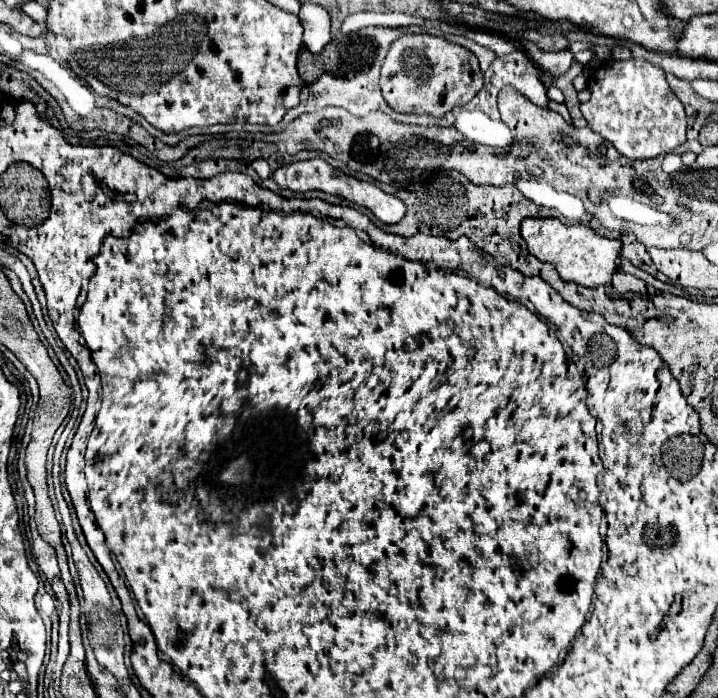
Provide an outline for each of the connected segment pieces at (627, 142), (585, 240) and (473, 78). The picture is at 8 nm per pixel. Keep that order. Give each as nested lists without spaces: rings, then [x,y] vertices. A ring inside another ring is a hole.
[[[645,59],[607,61],[589,75],[591,99],[583,103],[583,117],[589,127],[617,147],[629,159],[651,159],[679,147],[685,141],[685,111],[671,93],[663,69]]]
[[[527,217],[521,221],[521,237],[527,243],[531,255],[539,261],[551,263],[563,281],[571,281],[583,287],[599,287],[611,281],[611,275],[619,267],[619,239],[605,239],[599,237],[591,227],[577,223],[577,225],[563,225],[555,217],[535,219]]]
[[[413,33],[399,37],[381,69],[381,91],[385,101],[401,113],[431,113],[435,117],[445,115],[455,105],[469,103],[483,87],[483,73],[477,57],[443,37],[429,33]]]

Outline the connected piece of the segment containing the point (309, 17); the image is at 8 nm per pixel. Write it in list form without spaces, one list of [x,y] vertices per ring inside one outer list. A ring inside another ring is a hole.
[[[301,3],[299,19],[303,25],[303,43],[311,53],[319,53],[331,41],[331,17],[315,3]]]

